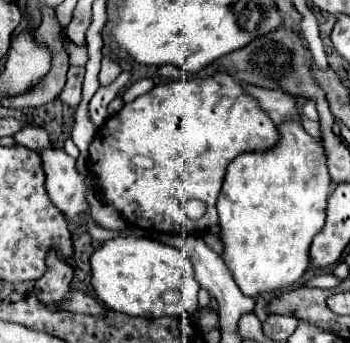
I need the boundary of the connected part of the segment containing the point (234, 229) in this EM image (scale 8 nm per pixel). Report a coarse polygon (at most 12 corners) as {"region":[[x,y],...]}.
{"region":[[284,121],[216,203],[248,297],[292,287],[332,193],[322,141]]}

